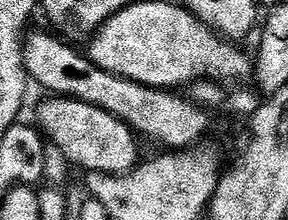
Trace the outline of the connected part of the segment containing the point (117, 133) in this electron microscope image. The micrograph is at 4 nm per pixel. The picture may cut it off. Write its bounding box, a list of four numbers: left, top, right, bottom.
[36,98,137,174]

